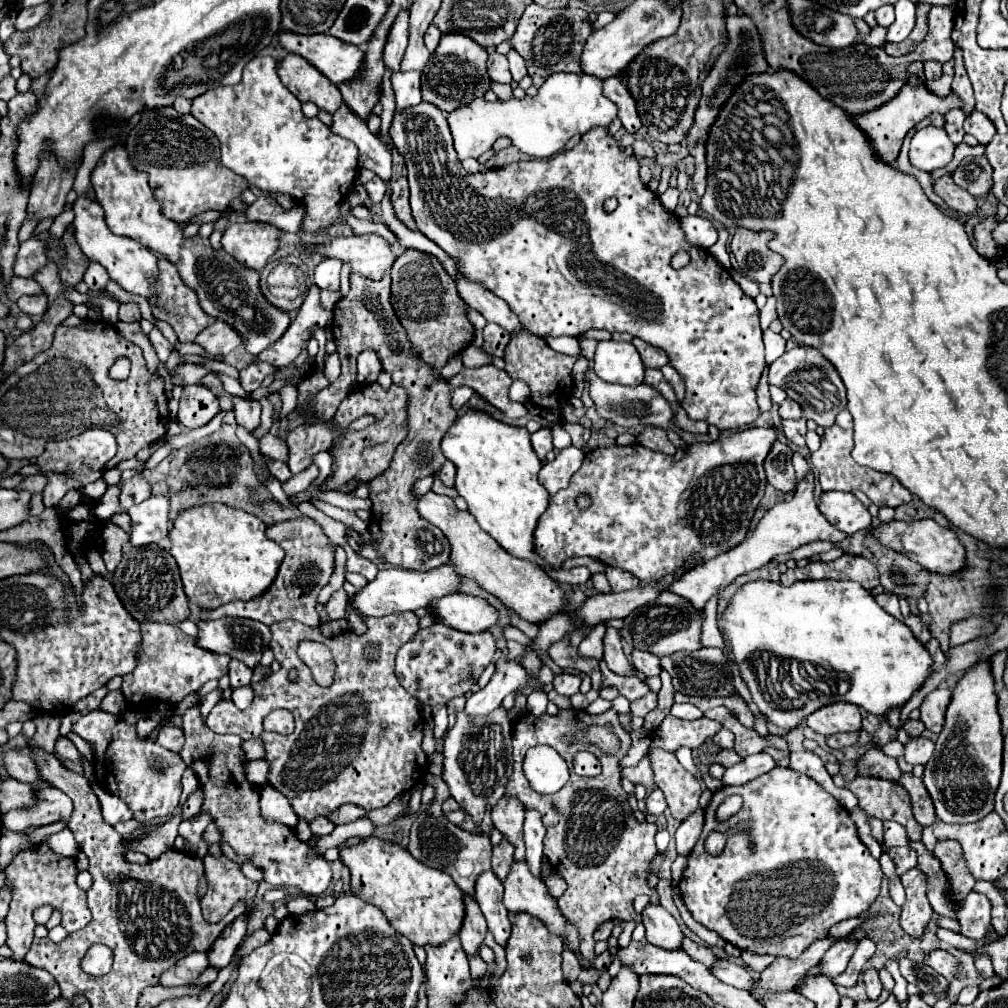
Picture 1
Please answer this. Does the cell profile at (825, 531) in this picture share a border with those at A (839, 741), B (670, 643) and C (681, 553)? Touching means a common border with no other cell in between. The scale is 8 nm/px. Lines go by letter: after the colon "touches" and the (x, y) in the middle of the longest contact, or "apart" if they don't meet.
A: apart
B: touches (685, 599)
C: touches (726, 551)

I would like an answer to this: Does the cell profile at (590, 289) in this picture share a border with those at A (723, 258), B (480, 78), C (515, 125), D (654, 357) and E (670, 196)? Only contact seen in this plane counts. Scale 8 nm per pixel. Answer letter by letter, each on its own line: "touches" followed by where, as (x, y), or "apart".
A: touches (718, 261)
B: touches (434, 105)
C: touches (451, 137)
D: touches (654, 346)
E: touches (662, 205)

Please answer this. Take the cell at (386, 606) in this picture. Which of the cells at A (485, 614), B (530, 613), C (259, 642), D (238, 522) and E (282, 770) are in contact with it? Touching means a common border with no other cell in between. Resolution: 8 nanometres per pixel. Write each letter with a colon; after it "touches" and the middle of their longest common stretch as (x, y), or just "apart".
A: touches (442, 596)
B: touches (456, 570)
C: apart
D: apart
E: touches (388, 614)

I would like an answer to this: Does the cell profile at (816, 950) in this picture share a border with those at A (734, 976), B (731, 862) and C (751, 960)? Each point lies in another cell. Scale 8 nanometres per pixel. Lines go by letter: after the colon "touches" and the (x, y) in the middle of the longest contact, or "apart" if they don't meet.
A: touches (755, 983)
B: touches (803, 951)
C: touches (767, 965)

